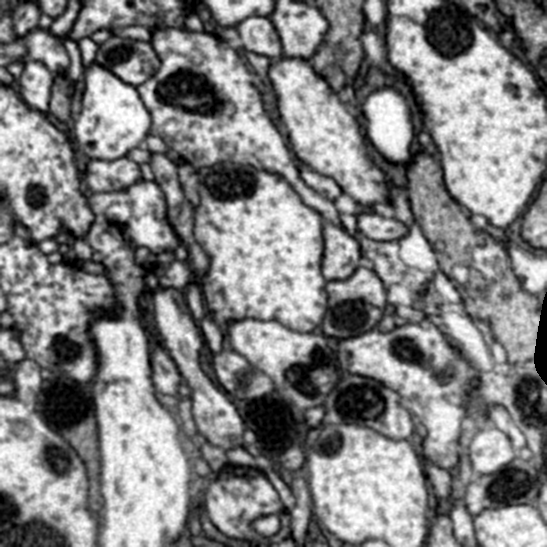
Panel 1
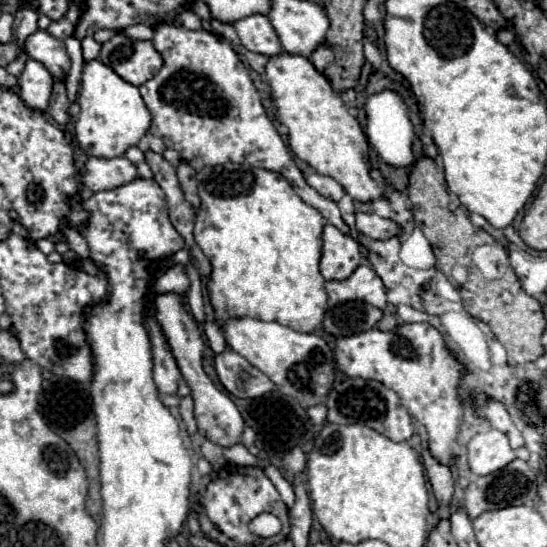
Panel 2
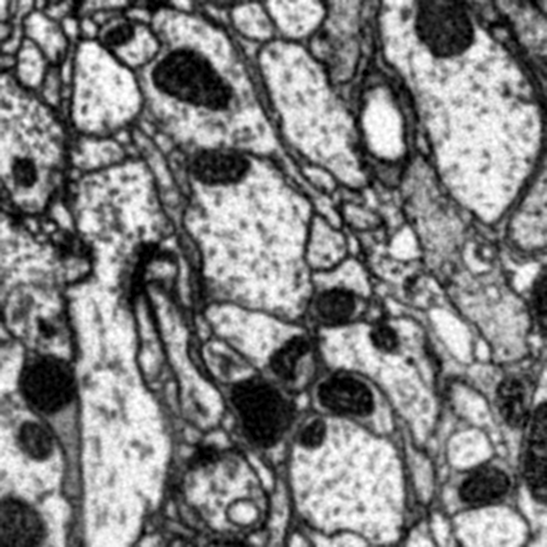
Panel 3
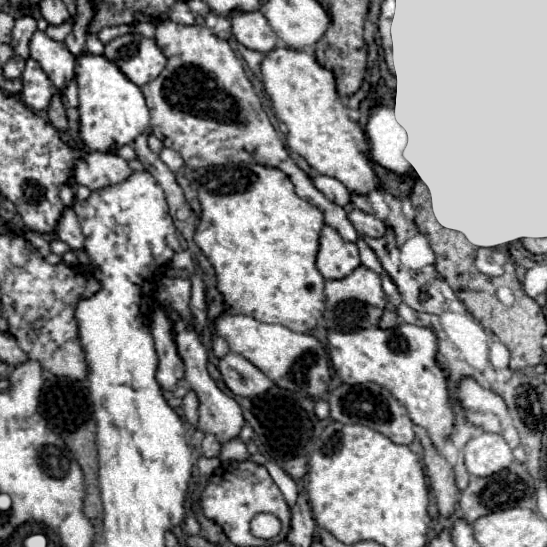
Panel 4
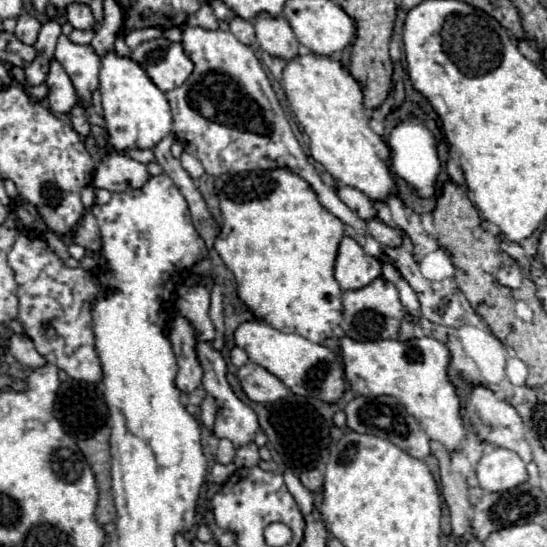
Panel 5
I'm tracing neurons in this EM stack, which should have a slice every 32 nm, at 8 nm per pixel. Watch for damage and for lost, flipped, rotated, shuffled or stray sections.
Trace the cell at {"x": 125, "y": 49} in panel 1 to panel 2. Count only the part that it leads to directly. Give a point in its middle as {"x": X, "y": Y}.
{"x": 138, "y": 62}

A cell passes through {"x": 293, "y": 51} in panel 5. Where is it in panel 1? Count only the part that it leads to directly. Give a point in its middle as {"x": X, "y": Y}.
{"x": 258, "y": 35}

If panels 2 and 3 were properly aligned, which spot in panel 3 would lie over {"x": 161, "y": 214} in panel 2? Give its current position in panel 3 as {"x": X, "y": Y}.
{"x": 151, "y": 198}

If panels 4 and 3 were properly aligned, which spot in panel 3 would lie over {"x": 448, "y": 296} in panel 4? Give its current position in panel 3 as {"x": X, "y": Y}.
{"x": 434, "y": 290}

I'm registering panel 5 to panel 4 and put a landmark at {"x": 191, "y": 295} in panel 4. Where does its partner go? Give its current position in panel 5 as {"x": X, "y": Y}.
{"x": 209, "y": 302}

